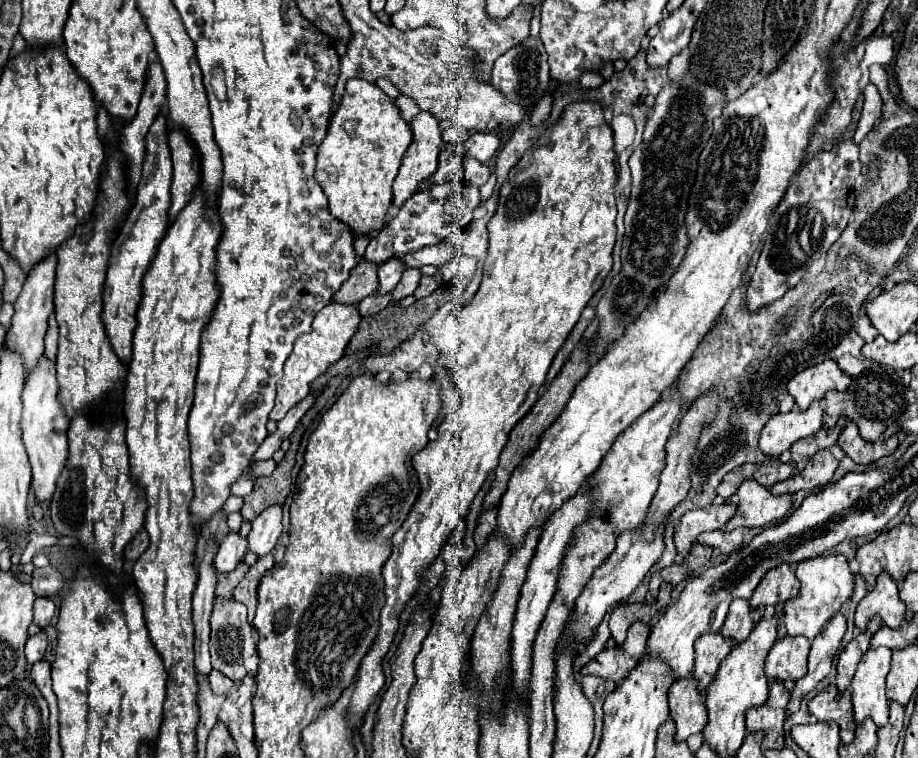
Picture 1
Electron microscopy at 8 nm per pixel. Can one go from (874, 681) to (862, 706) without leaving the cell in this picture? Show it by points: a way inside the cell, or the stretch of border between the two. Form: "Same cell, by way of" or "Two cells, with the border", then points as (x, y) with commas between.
Same cell, by way of (872, 694)

